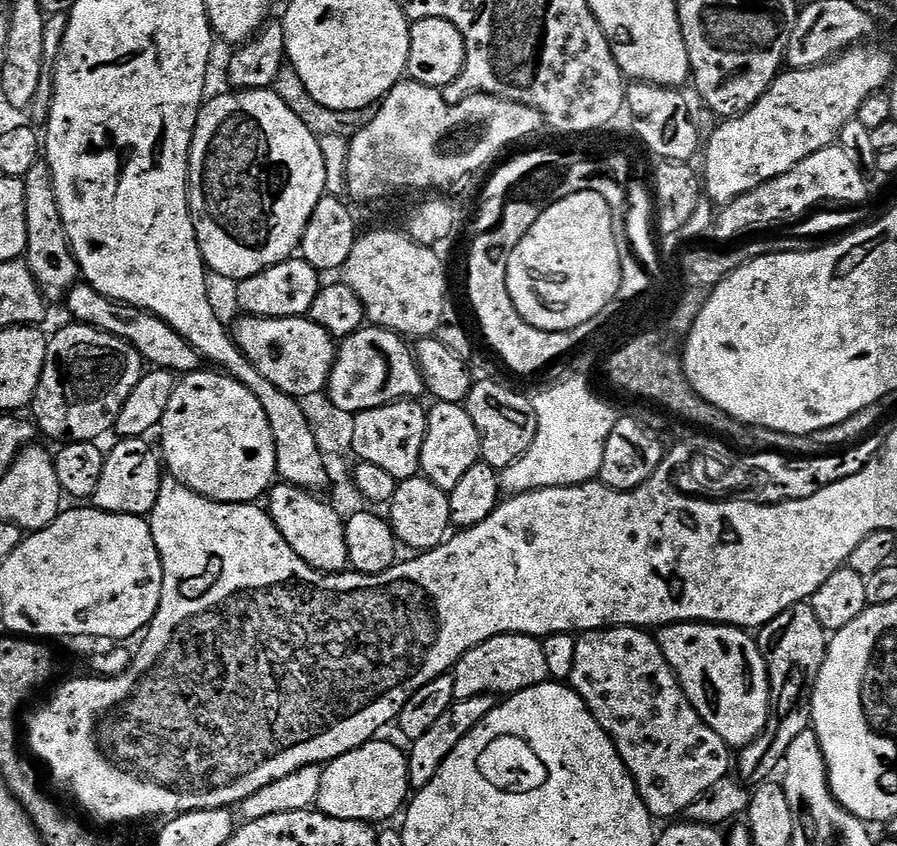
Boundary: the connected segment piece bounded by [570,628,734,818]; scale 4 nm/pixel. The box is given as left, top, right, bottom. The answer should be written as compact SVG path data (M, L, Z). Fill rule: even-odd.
M599 628L583 633L574 650L570 686L614 742L652 817L687 813L698 794L729 775L734 756L728 743L694 710L651 631Z

